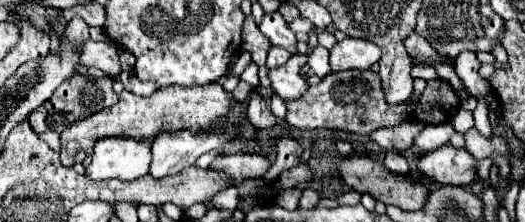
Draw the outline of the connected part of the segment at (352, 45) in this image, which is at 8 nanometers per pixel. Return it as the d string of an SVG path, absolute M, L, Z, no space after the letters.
M346 38L336 42L330 50L332 72L342 70L368 70L374 62L380 60L380 50L376 44L358 38Z

